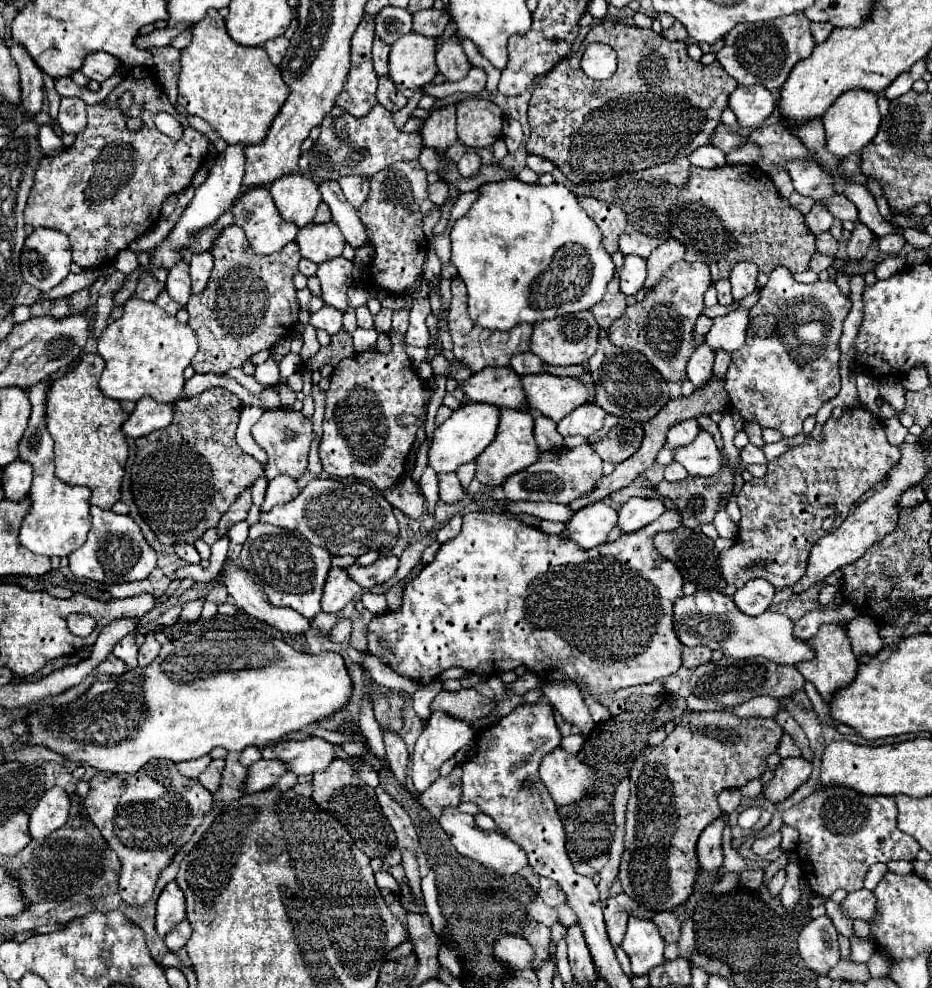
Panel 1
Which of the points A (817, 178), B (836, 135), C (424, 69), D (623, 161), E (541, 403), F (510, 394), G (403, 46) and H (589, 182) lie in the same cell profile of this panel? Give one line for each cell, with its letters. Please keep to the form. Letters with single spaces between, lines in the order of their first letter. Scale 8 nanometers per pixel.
A
B
C G
D H
E
F

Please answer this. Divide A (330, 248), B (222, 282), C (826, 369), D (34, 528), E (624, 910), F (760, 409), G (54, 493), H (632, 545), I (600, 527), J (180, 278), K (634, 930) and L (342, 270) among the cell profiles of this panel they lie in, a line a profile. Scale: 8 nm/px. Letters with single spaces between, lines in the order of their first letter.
A
B
C F
D G
E
H
I
J
K
L

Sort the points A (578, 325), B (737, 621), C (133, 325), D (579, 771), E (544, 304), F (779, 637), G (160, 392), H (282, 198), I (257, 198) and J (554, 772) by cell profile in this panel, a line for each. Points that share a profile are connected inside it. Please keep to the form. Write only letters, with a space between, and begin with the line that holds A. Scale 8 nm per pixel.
A
B F
C G
D J
E
H
I

